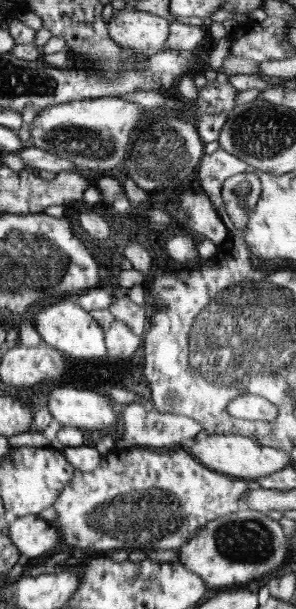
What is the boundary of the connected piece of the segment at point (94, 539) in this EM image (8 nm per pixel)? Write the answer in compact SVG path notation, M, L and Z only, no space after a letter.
M147 447L119 449L111 451L103 456L101 463L97 468L90 472L84 472L75 469L73 478L65 484L63 491L58 495L55 503L52 505L57 512L57 524L55 527L62 538L62 543L71 545L71 547L79 549L91 549L93 551L104 551L109 554L116 549L126 549L128 551L144 551L149 552L151 549L172 549L179 550L189 538L195 536L205 524L227 515L228 513L236 512L242 509L243 494L247 492L248 481L234 478L228 474L214 472L207 469L206 466L199 463L191 453L186 449L173 451L173 453L156 453L155 451L148 450Z

